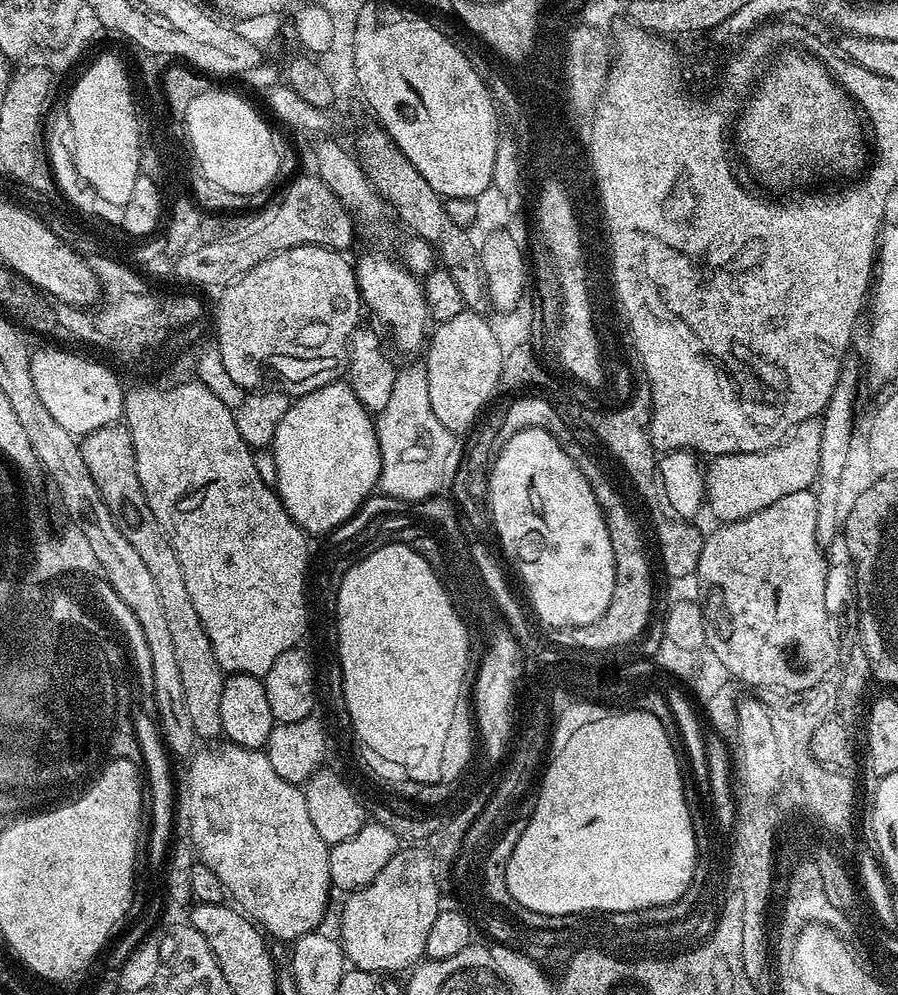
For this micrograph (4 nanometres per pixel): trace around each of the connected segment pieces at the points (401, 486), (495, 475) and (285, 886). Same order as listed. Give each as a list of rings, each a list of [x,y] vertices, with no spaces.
[[[423,362],[408,364],[397,371],[394,390],[386,401],[385,408],[375,417],[374,423],[380,447],[378,488],[383,495],[405,502],[421,502],[439,497],[451,489],[452,480],[460,465],[462,440],[457,433],[446,430],[446,426],[442,426],[442,422],[438,422],[438,417],[434,415],[434,410],[430,407],[430,382],[426,382],[426,366]]]
[[[526,428],[514,434],[498,449],[492,462],[488,494],[496,508],[496,521],[504,544],[520,563],[515,573],[524,572],[544,620],[568,629],[602,618],[610,606],[610,598],[614,598],[614,550],[610,546],[610,530],[586,474],[578,470],[568,450],[542,428]]]
[[[223,743],[213,748],[201,747],[191,757],[192,765],[184,780],[184,804],[188,807],[187,835],[199,863],[222,878],[225,893],[235,901],[240,911],[265,933],[273,932],[287,942],[294,942],[302,934],[321,927],[320,919],[328,908],[328,892],[333,891],[328,861],[330,845],[320,837],[318,830],[314,830],[300,786],[286,782],[286,778],[275,772],[274,766],[270,766],[267,751]]]

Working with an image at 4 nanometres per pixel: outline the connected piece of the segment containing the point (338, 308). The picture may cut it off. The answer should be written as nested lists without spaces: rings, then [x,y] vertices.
[[[322,245],[294,246],[292,249],[282,250],[280,253],[266,258],[265,261],[259,262],[248,273],[242,274],[219,293],[221,296],[220,301],[216,304],[216,336],[214,336],[214,342],[222,354],[222,363],[226,365],[226,371],[230,373],[230,378],[234,378],[234,382],[238,382],[238,386],[242,386],[245,390],[253,387],[252,360],[262,371],[277,376],[284,383],[281,384],[283,391],[293,397],[304,396],[306,393],[318,390],[327,384],[335,384],[347,373],[348,343],[352,340],[354,330],[361,323],[362,301],[356,285],[356,270],[353,261],[347,260],[346,257],[348,256],[343,251],[323,248]]]

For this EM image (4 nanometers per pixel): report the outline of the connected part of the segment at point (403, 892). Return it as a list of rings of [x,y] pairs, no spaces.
[[[404,852],[397,856],[384,873],[378,874],[374,882],[351,893],[347,897],[344,909],[340,912],[340,932],[338,939],[343,948],[347,963],[352,968],[361,968],[363,972],[400,972],[411,969],[425,959],[424,947],[430,934],[430,925],[434,923],[436,893],[429,871],[429,860],[420,852]]]

